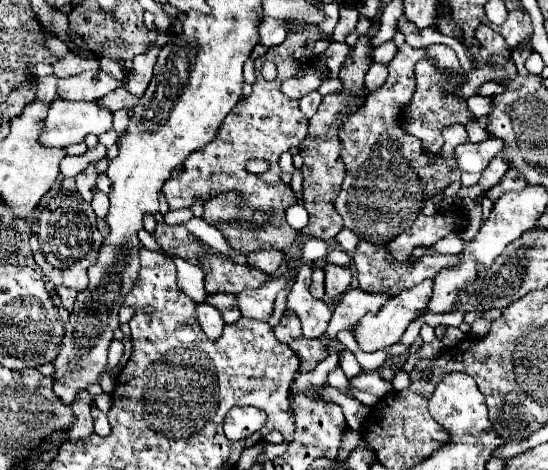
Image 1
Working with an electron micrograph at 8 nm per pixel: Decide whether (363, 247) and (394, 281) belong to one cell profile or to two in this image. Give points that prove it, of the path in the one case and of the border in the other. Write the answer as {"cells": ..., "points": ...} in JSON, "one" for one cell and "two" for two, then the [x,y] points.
{"cells":"one","points":[[379,266]]}

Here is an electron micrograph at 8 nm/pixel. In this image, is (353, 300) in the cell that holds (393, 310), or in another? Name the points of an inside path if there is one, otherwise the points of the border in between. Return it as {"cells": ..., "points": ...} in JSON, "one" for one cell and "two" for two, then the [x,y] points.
{"cells":"two","points":[[350,329],[367,312],[377,313],[378,309],[381,309],[394,295]]}

